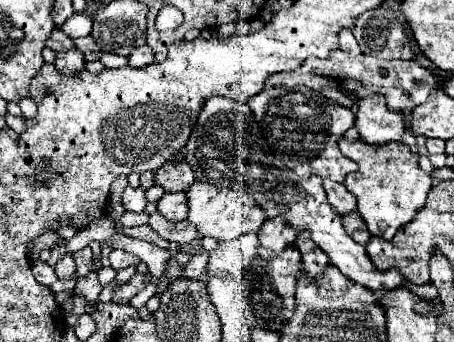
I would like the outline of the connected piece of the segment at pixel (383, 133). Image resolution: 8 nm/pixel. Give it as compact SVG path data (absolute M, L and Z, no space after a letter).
M372 94L358 100L356 130L360 132L360 140L368 144L386 144L392 140L400 142L404 134L404 120L400 112L388 110L382 94Z

